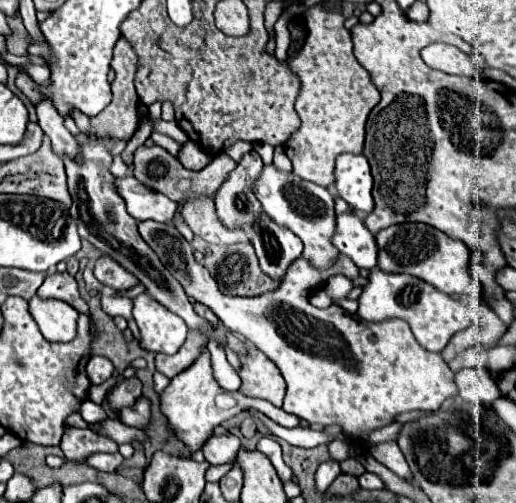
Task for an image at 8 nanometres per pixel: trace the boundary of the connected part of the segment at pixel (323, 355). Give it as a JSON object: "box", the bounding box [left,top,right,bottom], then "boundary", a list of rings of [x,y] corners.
{"box":[138,220,458,452],"boundary":[[[154,220],[138,222],[138,232],[144,238],[144,242],[158,254],[162,264],[172,272],[174,278],[182,284],[182,288],[188,292],[190,298],[196,302],[204,302],[210,310],[216,312],[220,322],[228,326],[230,330],[238,332],[246,340],[254,342],[258,350],[262,350],[282,372],[288,392],[284,398],[284,410],[298,414],[300,418],[308,422],[316,422],[322,426],[338,424],[342,428],[342,434],[354,442],[362,452],[368,452],[368,446],[360,444],[358,440],[378,428],[384,428],[396,420],[398,414],[410,412],[410,410],[438,410],[448,398],[458,398],[458,386],[454,382],[454,370],[446,364],[446,360],[436,352],[426,352],[414,338],[410,324],[402,320],[384,320],[378,324],[368,324],[360,320],[354,314],[344,312],[338,306],[330,308],[316,308],[309,302],[310,292],[324,285],[330,276],[344,274],[351,280],[359,277],[359,268],[344,254],[340,254],[336,262],[328,270],[310,270],[310,264],[304,258],[298,258],[284,276],[284,282],[278,290],[268,292],[264,296],[256,298],[238,298],[238,296],[224,296],[218,290],[216,280],[210,276],[210,272],[198,264],[192,256],[192,246],[184,240],[184,236],[176,230],[172,224],[160,224]]]}

